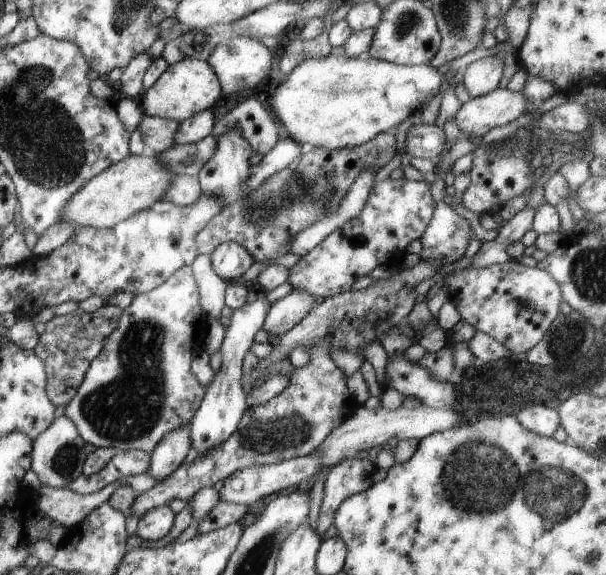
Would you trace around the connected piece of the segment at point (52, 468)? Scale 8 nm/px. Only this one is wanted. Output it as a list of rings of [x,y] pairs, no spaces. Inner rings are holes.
[[[66,414],[60,415],[32,440],[29,469],[37,475],[40,485],[56,489],[64,488],[81,474],[83,461],[87,456],[82,449],[84,443],[74,422]]]

